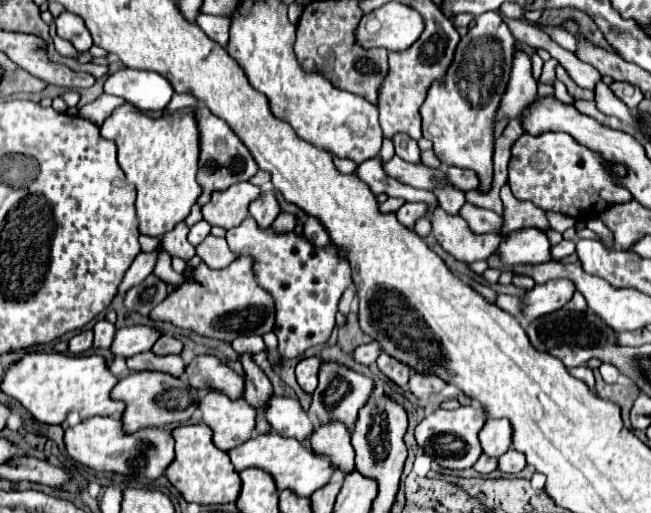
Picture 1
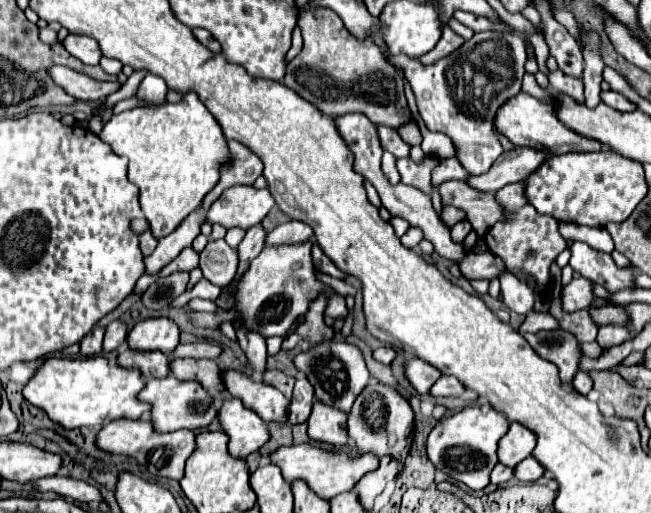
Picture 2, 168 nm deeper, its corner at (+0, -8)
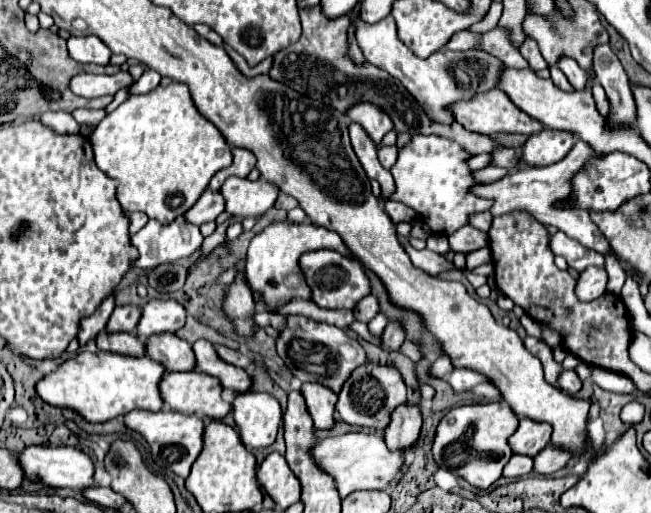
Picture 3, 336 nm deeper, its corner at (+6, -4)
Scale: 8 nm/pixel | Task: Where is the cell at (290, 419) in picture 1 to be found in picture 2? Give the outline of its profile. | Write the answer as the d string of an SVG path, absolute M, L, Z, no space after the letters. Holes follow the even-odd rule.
M223 370L221 380L223 380L225 390L231 396L243 400L247 408L259 412L265 422L269 420L285 422L287 420L289 400L277 388L261 380L253 380L247 374L237 372L237 370Z

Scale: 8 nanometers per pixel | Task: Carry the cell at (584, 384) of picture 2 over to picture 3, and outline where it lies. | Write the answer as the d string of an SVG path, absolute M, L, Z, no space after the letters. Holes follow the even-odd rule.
M563 370L557 384L559 384L561 390L567 392L567 394L577 394L577 392L581 390L581 378L577 376L575 370Z

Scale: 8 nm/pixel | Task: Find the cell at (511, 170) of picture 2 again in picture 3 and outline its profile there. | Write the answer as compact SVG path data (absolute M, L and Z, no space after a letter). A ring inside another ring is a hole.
M543 130L541 134L529 136L529 140L519 146L519 160L525 166L549 166L565 158L573 144L573 134L565 134L561 130Z

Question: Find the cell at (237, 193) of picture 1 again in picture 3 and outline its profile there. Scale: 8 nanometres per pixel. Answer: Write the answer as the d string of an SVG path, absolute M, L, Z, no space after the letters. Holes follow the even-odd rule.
M227 178L221 186L225 198L225 212L231 216L261 216L265 214L279 196L277 186L265 182L263 178L251 182L247 178Z

